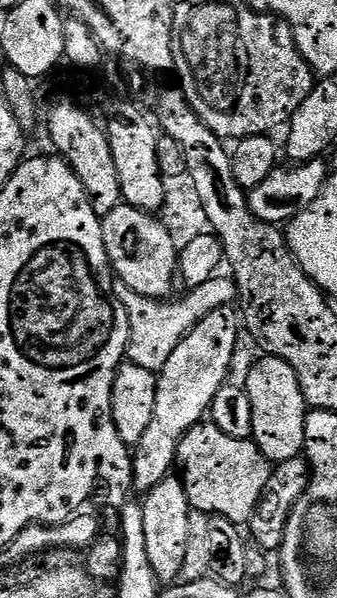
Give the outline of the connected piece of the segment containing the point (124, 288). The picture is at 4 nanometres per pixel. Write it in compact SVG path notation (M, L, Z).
M215 276L204 284L189 289L186 296L178 302L167 301L166 310L161 301L153 297L138 295L123 279L114 278L112 292L120 298L121 305L129 316L129 346L127 361L134 365L143 366L149 372L158 374L170 360L175 348L204 317L209 313L229 307L230 303L239 299L237 281L231 277Z

